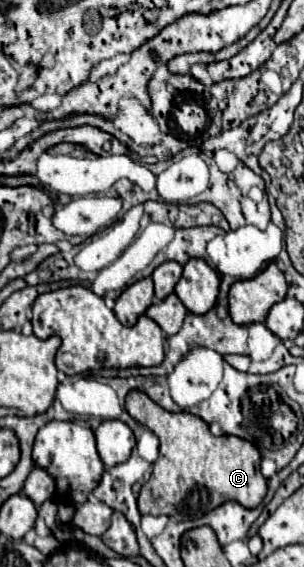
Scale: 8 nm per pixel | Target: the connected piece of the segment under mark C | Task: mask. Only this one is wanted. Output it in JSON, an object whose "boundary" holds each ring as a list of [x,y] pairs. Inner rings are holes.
{"boundary":[[[131,391],[125,399],[127,413],[141,425],[149,427],[159,439],[159,457],[153,463],[149,481],[141,487],[137,507],[149,515],[177,517],[179,521],[199,519],[225,501],[237,501],[245,509],[255,509],[267,493],[267,481],[259,471],[261,455],[257,447],[239,437],[215,437],[209,425],[191,413],[169,413],[159,409],[143,391]],[[195,487],[195,517],[193,517]]]}

